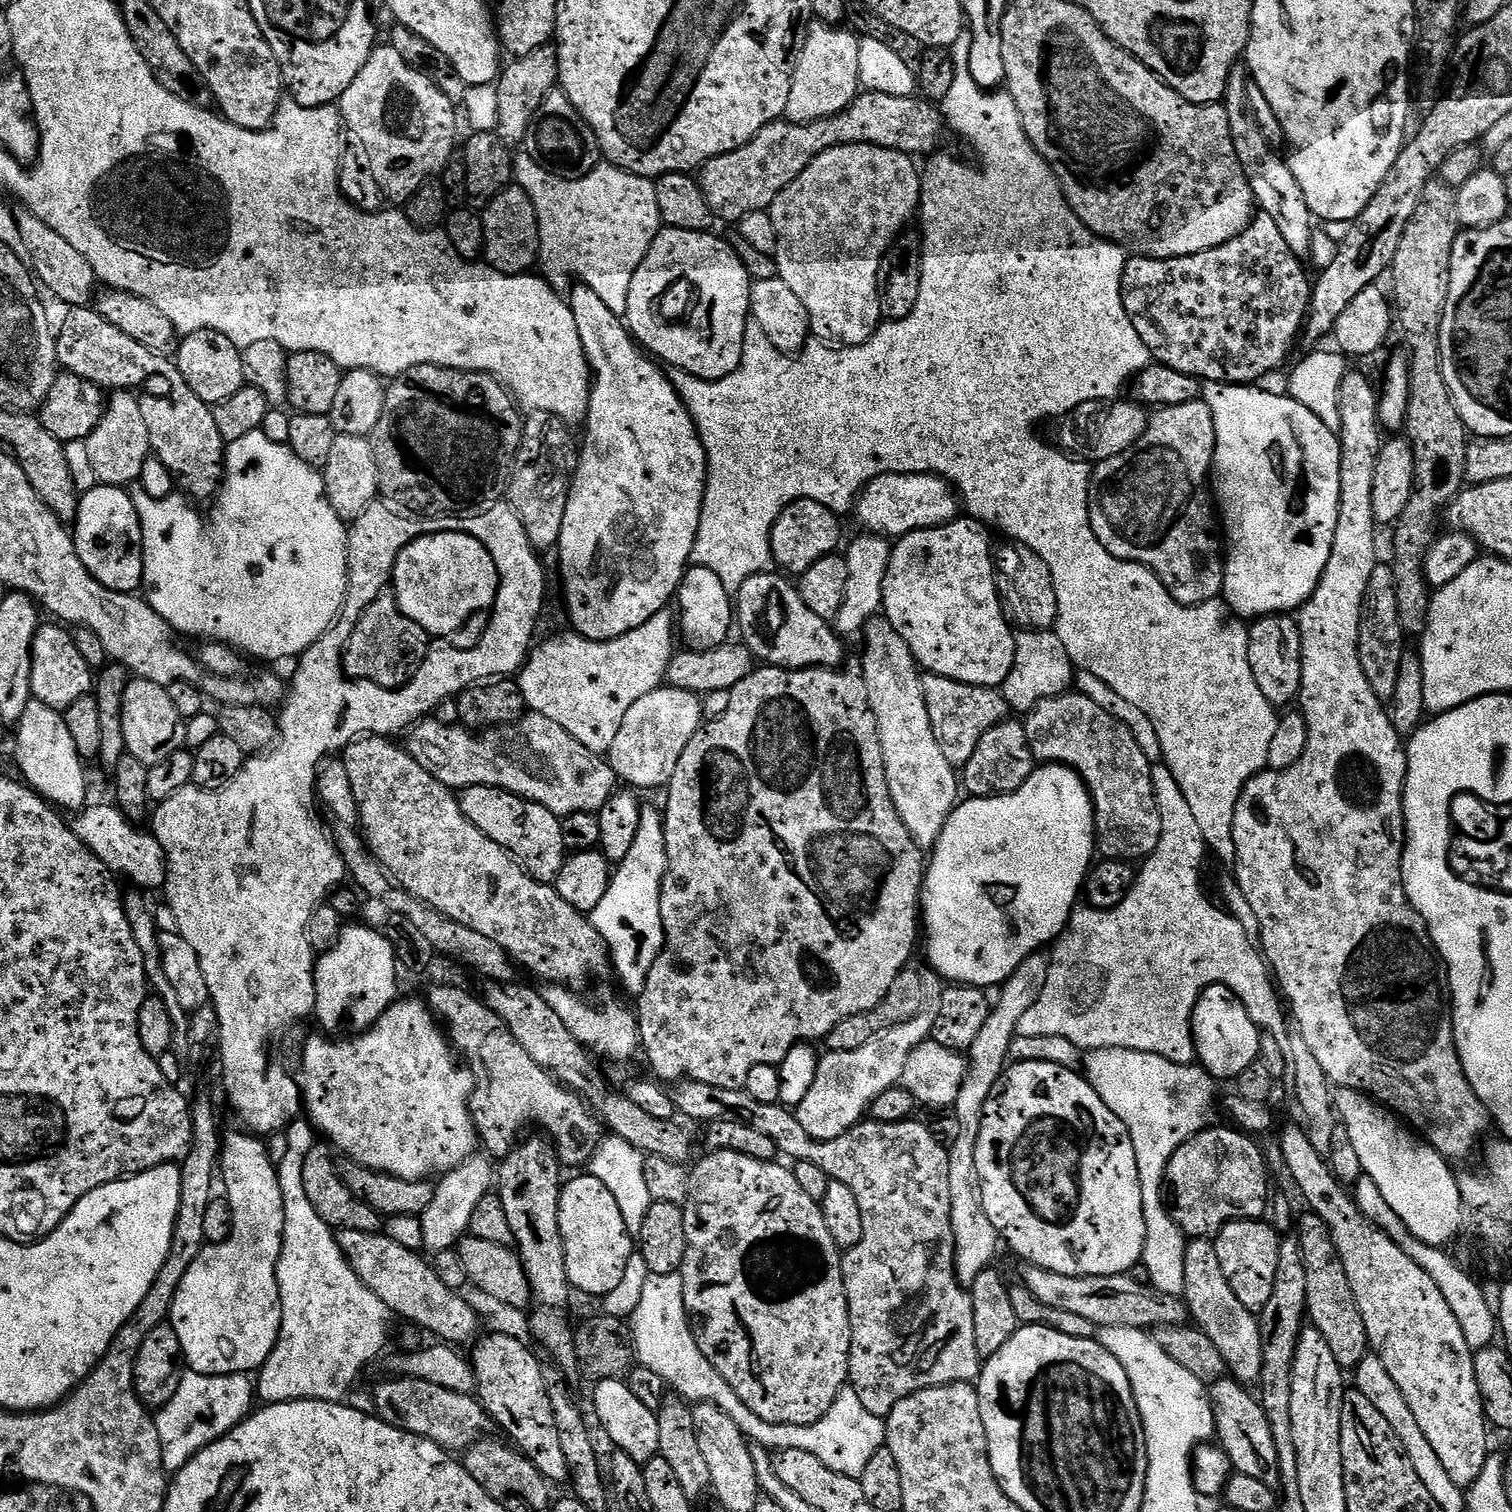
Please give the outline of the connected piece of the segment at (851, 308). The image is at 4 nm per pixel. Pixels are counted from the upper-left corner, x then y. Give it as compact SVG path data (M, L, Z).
M851 144L850 146L838 146L818 154L778 198L774 198L770 209L774 230L778 234L778 246L776 247L776 271L778 278L794 290L794 295L801 300L802 306L806 306L806 314L810 318L812 327L811 335L821 342L827 342L833 346L847 346L849 344L861 344L866 342L876 332L882 323L880 314L880 299L878 298L878 266L882 258L888 253L897 236L905 231L908 223L913 223L920 206L920 182L922 179L918 168L915 168L913 157L904 155L903 152L895 152L889 148L879 148L869 144Z

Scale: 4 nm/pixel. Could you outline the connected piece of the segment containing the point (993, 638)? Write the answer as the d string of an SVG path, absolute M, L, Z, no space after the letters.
M957 518L950 524L941 524L938 528L919 528L917 532L908 532L899 537L892 544L890 562L884 579L884 603L882 615L888 619L890 626L902 634L902 642L910 646L917 665L924 672L933 672L939 676L945 676L951 680L957 680L963 684L974 686L986 686L987 688L1000 688L1010 674L1016 657L1016 632L1007 616L1004 615L1004 607L1000 604L1000 595L996 589L996 565L994 563L994 543L990 537L989 529L978 520L971 518Z

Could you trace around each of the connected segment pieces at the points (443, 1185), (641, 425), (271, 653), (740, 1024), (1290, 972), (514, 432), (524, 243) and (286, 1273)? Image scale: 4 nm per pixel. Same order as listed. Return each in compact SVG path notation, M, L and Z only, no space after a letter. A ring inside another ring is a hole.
M484 1154L472 1156L453 1172L445 1172L439 1177L430 1206L426 1206L424 1213L419 1216L422 1222L423 1247L429 1249L429 1253L435 1254L455 1249L461 1238L469 1235L470 1218L474 1218L474 1210L478 1207L478 1202L482 1202L482 1198L489 1195L491 1188L488 1187L491 1184L493 1187L494 1164Z
M576 282L571 285L572 293L567 293L566 299L570 306L570 314L574 314L574 322L578 325L578 338L582 338L582 350L588 359L588 366L592 369L592 393L590 394L590 402L588 403L588 415L586 417L586 425L588 429L584 432L584 445L581 443L578 448L578 459L576 462L576 473L572 479L570 486L570 494L566 502L566 514L562 518L562 530L560 531L560 543L558 545L558 553L560 552L560 580L564 583L564 604L568 607L568 616L572 619L575 635L584 636L587 640L613 640L622 634L626 634L630 630L638 630L638 626L642 626L642 622L650 622L650 618L654 618L654 614L665 611L673 603L674 597L680 590L680 583L684 577L686 569L689 567L692 559L692 551L694 550L694 542L698 534L698 522L702 518L702 502L704 501L704 491L706 490L706 482L708 481L708 459L706 458L706 450L700 441L698 430L692 421L692 415L688 412L688 408L684 405L684 400L677 394L675 386L673 386L669 373L649 353L645 352L639 344L636 343L632 333L628 331L627 323L618 314L614 314L614 310L610 310L610 306L606 306L606 302L602 302L602 298L598 298L598 294L594 294L594 290L590 290L590 286Z
M259 430L245 434L243 438L231 441L224 449L224 479L222 487L215 497L212 508L212 524L207 524L200 517L200 512L183 495L171 494L166 497L151 497L140 486L131 489L132 501L138 510L144 539L144 583L143 599L177 633L185 632L188 636L204 636L205 641L227 644L247 657L257 656L260 660L284 660L287 656L299 658L338 618L348 593L348 528L345 521L330 506L324 489L324 477L315 468L302 462L287 444L270 442L264 432Z
M771 666L757 667L738 686L730 689L730 710L722 714L722 718L707 721L697 732L694 738L690 738L690 746L682 750L682 758L678 758L678 766L674 766L674 774L668 779L666 793L668 801L662 804L664 818L664 845L666 846L666 862L668 869L662 882L660 891L660 917L664 927L664 950L660 957L650 966L650 974L646 978L646 986L638 994L640 1000L634 1004L636 1021L640 1023L640 1043L643 1055L648 1055L648 1064L653 1068L655 1079L661 1082L679 1082L693 1080L694 1082L706 1082L710 1086L722 1086L722 1090L738 1090L744 1088L747 1082L747 1074L754 1066L771 1064L779 1066L786 1058L786 1054L796 1044L801 1042L823 1041L846 1018L854 1014L862 1014L866 1010L874 1010L882 998L894 986L894 978L909 967L908 959L916 948L916 932L922 928L922 909L920 906L920 893L924 887L924 873L926 871L926 856L919 844L910 838L902 818L898 818L898 810L890 798L890 790L886 782L886 770L882 758L882 742L878 738L878 722L872 713L870 706L870 694L866 690L866 682L859 671L856 672L849 666L841 668L774 668Z
M1360 372L1345 373L1339 392L1340 430L1338 435L1342 467L1339 479L1340 505L1338 506L1338 526L1336 527L1337 540L1330 550L1329 561L1326 562L1325 570L1321 574L1321 580L1318 582L1314 594L1298 612L1300 637L1302 638L1302 682L1300 683L1298 708L1304 721L1308 724L1306 750L1300 761L1294 766L1281 772L1262 771L1257 776L1253 776L1246 785L1247 792L1251 796L1256 796L1256 800L1260 800L1260 804L1264 804L1264 808L1268 808L1268 812L1276 812L1276 816L1280 816L1280 820L1288 820L1288 824L1304 824L1304 828L1328 828L1328 840L1336 840L1336 844L1340 844L1340 848L1332 848L1332 852L1340 852L1340 856L1336 856L1336 860L1340 860L1340 864L1336 864L1336 872L1340 872L1340 876L1328 876L1328 880L1332 880L1332 884L1328 884L1328 904L1280 904L1280 908L1288 908L1288 912L1264 912L1264 924L1260 928L1258 940L1262 945L1262 955L1275 983L1278 985L1283 999L1290 1005L1290 1016L1294 1024L1294 1019L1296 1019L1295 1027L1302 1034L1306 1046L1310 1046L1310 1054L1314 1054L1314 1058L1318 1058L1329 1081L1342 1088L1353 1088L1364 1093L1365 1096L1371 1096L1377 1102L1386 1102L1387 1107L1401 1121L1411 1125L1440 1156L1449 1162L1457 1162L1456 1160L1466 1159L1475 1150L1476 1143L1479 1142L1480 1135L1487 1130L1488 1124L1490 1128L1490 1117L1486 1106L1478 1098L1478 1094L1474 1094L1474 1090L1462 1070L1462 1062L1456 1049L1456 1039L1452 1029L1452 1006L1448 991L1448 965L1441 960L1439 952L1436 951L1426 922L1406 898L1406 890L1402 882L1404 782L1408 775L1406 744L1402 737L1395 732L1385 705L1374 694L1374 690L1370 690L1370 682L1366 678L1366 674L1362 670L1362 662L1358 658L1358 634L1360 633L1360 614L1364 610L1364 591L1370 582L1370 574L1374 574L1378 563L1376 544L1368 539L1378 530L1374 514L1373 491L1374 470L1378 470L1378 456L1382 443L1382 429L1378 418L1379 401L1378 388L1375 383L1372 385ZM1268 920L1284 920L1284 924L1268 924Z
M419 364L418 366L414 366L412 369L410 369L409 372L403 372L400 376L395 377L395 379L393 379L391 383L387 385L386 391L384 393L384 405L382 406L382 418L378 418L378 426L374 426L374 430L372 431L370 437L374 462L376 463L376 466L378 468L378 474L380 475L379 491L383 493L383 495L385 492L385 494L389 496L385 497L387 497L387 499L391 501L393 505L403 506L405 509L411 510L416 514L423 514L425 516L435 516L439 514L444 518L447 518L447 516L459 518L469 514L475 514L497 503L497 501L501 499L502 493L505 491L506 485L510 479L512 462L516 459L516 452L520 448L520 439L522 437L524 437L524 420L522 419L521 409L518 407L516 401L512 399L512 393L509 392L508 389L505 388L504 385L501 384L495 376L491 376L490 374L486 374L485 372L463 372L462 370L454 370L453 368L439 368L438 366L434 366L433 364Z
M509 186L483 209L484 255L483 259L493 268L508 276L518 276L529 271L540 255L540 227L534 202L519 186Z
M297 1118L288 1125L283 1133L282 1139L288 1145L284 1148L284 1157L278 1160L278 1171L280 1173L280 1185L282 1186L282 1202L284 1203L284 1245L282 1246L282 1254L278 1262L278 1290L280 1291L280 1305L282 1306L282 1326L280 1327L280 1337L274 1346L274 1350L270 1354L270 1358L265 1362L264 1367L259 1369L258 1377L254 1384L255 1391L258 1393L265 1405L269 1404L285 1404L291 1400L331 1400L340 1402L352 1392L355 1380L359 1378L360 1371L383 1350L388 1344L388 1320L390 1321L390 1313L388 1307L382 1302L382 1298L378 1298L378 1294L374 1294L374 1290L370 1290L362 1282L362 1278L358 1278L358 1274L354 1274L354 1270L350 1266L348 1259L344 1257L343 1250L338 1246L336 1241L337 1233L326 1222L322 1222L322 1218L318 1218L318 1210L314 1210L314 1206L310 1206L310 1198L306 1198L306 1186L302 1182L302 1166L306 1166L306 1154L310 1154L310 1150L314 1146L314 1129L307 1119Z

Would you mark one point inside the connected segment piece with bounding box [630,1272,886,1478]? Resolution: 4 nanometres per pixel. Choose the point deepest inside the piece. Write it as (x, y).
(847, 1436)

